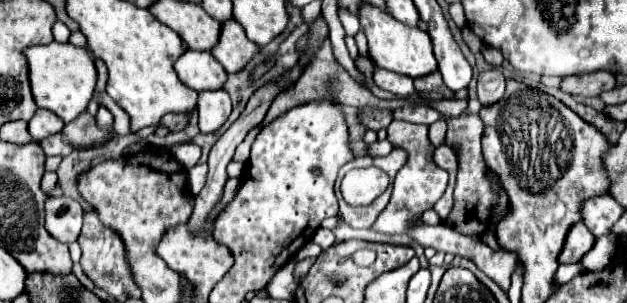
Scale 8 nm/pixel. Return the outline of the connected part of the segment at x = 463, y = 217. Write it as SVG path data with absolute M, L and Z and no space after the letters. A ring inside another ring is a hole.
M476 114L446 118L446 124L448 124L446 144L460 148L460 156L458 156L460 158L460 176L458 176L456 190L454 190L454 208L452 208L446 224L464 234L472 234L472 236L480 238L480 234L488 226L488 218L490 218L490 210L492 210L492 202L494 202L494 192L492 192L490 180L486 176L486 164L484 164L482 148L480 148L484 124L482 124L480 116L476 116Z

